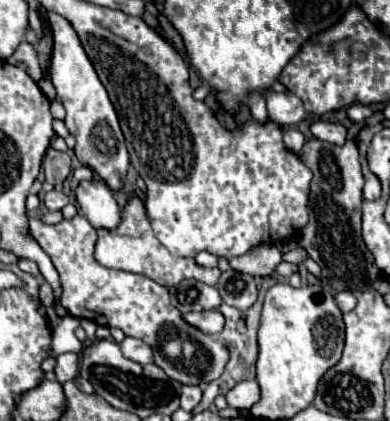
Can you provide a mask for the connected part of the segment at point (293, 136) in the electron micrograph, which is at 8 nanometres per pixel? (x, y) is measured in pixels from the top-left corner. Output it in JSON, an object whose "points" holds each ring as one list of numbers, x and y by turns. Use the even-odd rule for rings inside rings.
{"points":[[286,128,286,130,282,132,282,136,284,136,284,144,286,144,288,150,292,150,292,152,296,152,296,154,302,150,302,146,304,146,304,136,302,136,296,128]]}

